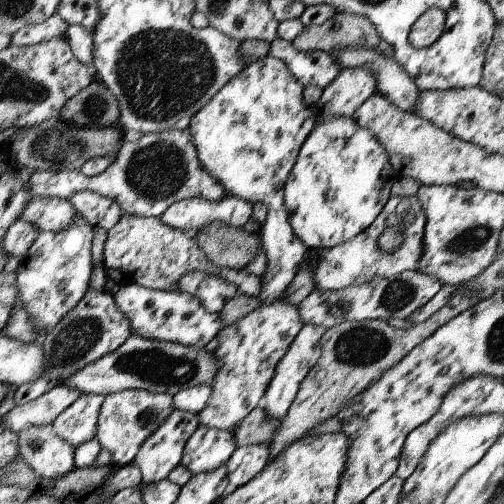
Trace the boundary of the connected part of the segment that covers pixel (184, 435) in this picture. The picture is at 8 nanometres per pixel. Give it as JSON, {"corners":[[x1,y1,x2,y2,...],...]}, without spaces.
{"corners":[[174,409,173,412,167,416,167,419,163,420,159,428,152,434,149,434,148,438,144,439,144,442,137,450,136,456,134,456,132,464,140,469,142,482,151,484,151,482,166,479,167,474,171,470,174,470,175,466,181,464,180,459,182,458,186,441,199,425,199,418,195,414]]}

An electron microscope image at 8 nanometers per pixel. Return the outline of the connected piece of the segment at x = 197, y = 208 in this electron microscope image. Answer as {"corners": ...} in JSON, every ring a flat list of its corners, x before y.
{"corners":[[224,195,217,201,192,197,166,207,158,218,169,227,195,236,202,227,214,221,230,227,243,227,252,218,252,206,253,203,232,195]]}

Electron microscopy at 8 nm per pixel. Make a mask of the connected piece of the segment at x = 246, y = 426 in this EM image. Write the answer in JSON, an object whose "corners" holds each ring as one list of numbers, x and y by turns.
{"corners":[[263,406,254,407,238,424,235,444,238,447,270,443,278,428,278,420,269,417]]}

